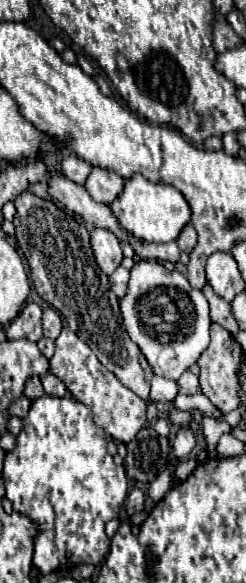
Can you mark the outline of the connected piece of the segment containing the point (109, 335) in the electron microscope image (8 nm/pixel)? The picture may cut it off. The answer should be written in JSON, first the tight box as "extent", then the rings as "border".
{"extent":[16,192,154,402],"border":[[[22,192],[16,200],[16,240],[28,260],[32,284],[42,300],[54,306],[66,320],[68,328],[76,332],[98,356],[98,360],[134,394],[150,402],[150,380],[154,376],[150,364],[128,332],[124,332],[124,322],[120,320],[120,302],[110,290],[108,276],[98,268],[92,246],[90,232],[80,226],[70,214],[58,208],[52,200],[38,198],[30,192]]]}

